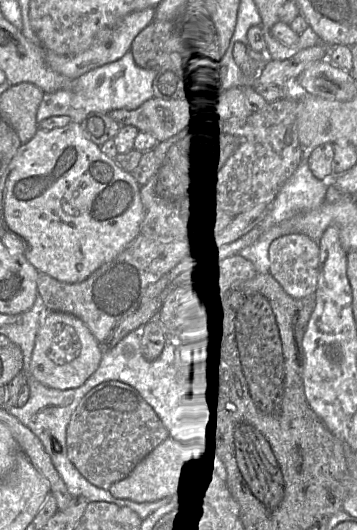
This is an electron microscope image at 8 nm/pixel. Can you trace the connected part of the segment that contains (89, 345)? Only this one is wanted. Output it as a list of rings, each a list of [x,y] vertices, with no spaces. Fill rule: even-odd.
[[[50,310],[36,336],[30,374],[49,388],[78,388],[97,370],[102,355],[102,344],[81,319],[69,313]]]

